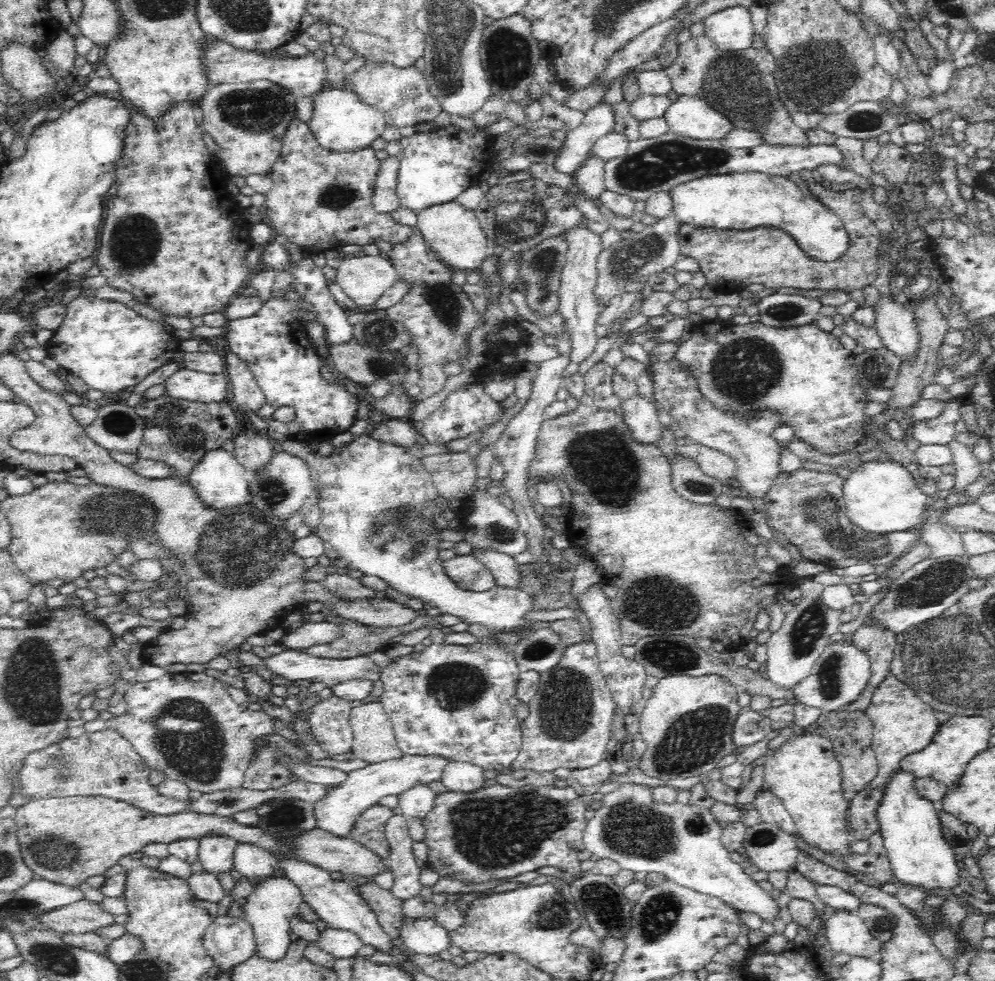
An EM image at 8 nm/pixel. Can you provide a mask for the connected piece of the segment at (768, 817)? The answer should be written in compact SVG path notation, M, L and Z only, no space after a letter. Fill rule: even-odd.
M761 787L756 793L753 805L760 813L764 823L776 824L786 832L794 835L796 825L784 806L783 800L772 790Z

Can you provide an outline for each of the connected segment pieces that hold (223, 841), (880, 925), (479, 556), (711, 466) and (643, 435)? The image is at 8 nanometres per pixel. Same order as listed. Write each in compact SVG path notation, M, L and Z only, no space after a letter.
M208 837L199 841L199 860L206 873L228 874L235 869L238 843L224 837Z
M860 903L856 908L856 914L863 918L872 937L880 941L880 946L892 938L896 928L896 917L884 907Z
M473 548L472 555L496 577L498 586L516 587L518 569L513 557L488 548Z
M689 439L675 449L677 457L690 459L706 475L727 483L736 474L736 463L731 456L719 450L708 448Z
M638 394L621 403L623 422L630 439L636 443L652 446L660 442L664 427L660 424L657 408Z

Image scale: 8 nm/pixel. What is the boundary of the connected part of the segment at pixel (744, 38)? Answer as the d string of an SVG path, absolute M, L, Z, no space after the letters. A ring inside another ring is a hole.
M742 7L717 12L702 21L704 38L721 51L741 51L753 46L754 27L750 11Z

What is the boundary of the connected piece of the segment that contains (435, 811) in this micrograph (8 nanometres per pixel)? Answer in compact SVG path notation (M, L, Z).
M496 783L476 792L443 792L437 795L432 810L422 819L425 828L423 841L427 844L427 866L439 878L460 880L468 886L481 882L506 882L520 874L538 868L558 868L570 878L580 878L582 868L578 852L585 849L582 832L587 824L584 817L587 806L574 788L563 783L535 787L526 785L511 788Z

